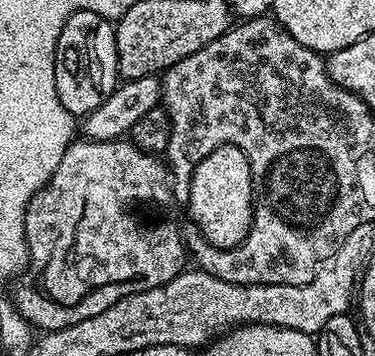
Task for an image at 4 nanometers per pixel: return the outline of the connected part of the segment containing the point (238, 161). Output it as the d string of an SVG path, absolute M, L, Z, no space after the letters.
M222 144L194 165L191 172L189 214L199 226L198 233L214 248L235 248L251 229L254 212L251 167L244 152L232 144Z

